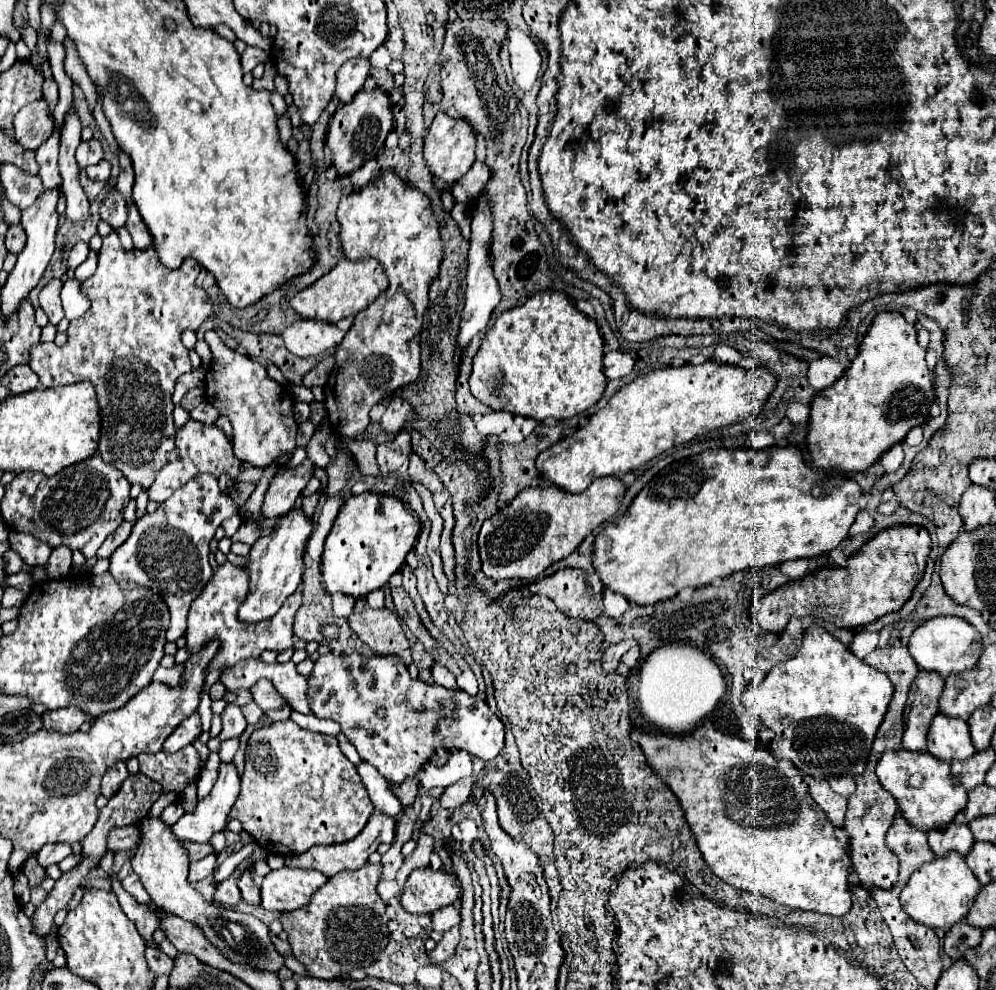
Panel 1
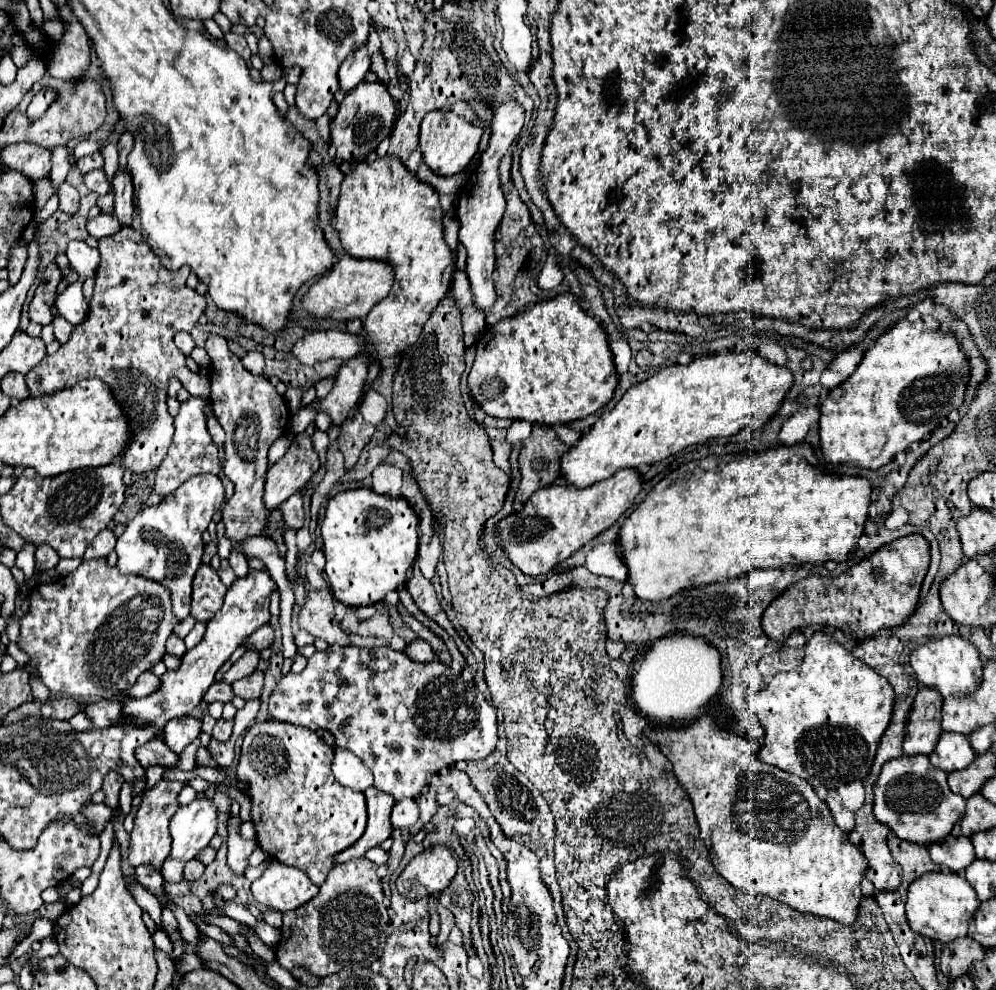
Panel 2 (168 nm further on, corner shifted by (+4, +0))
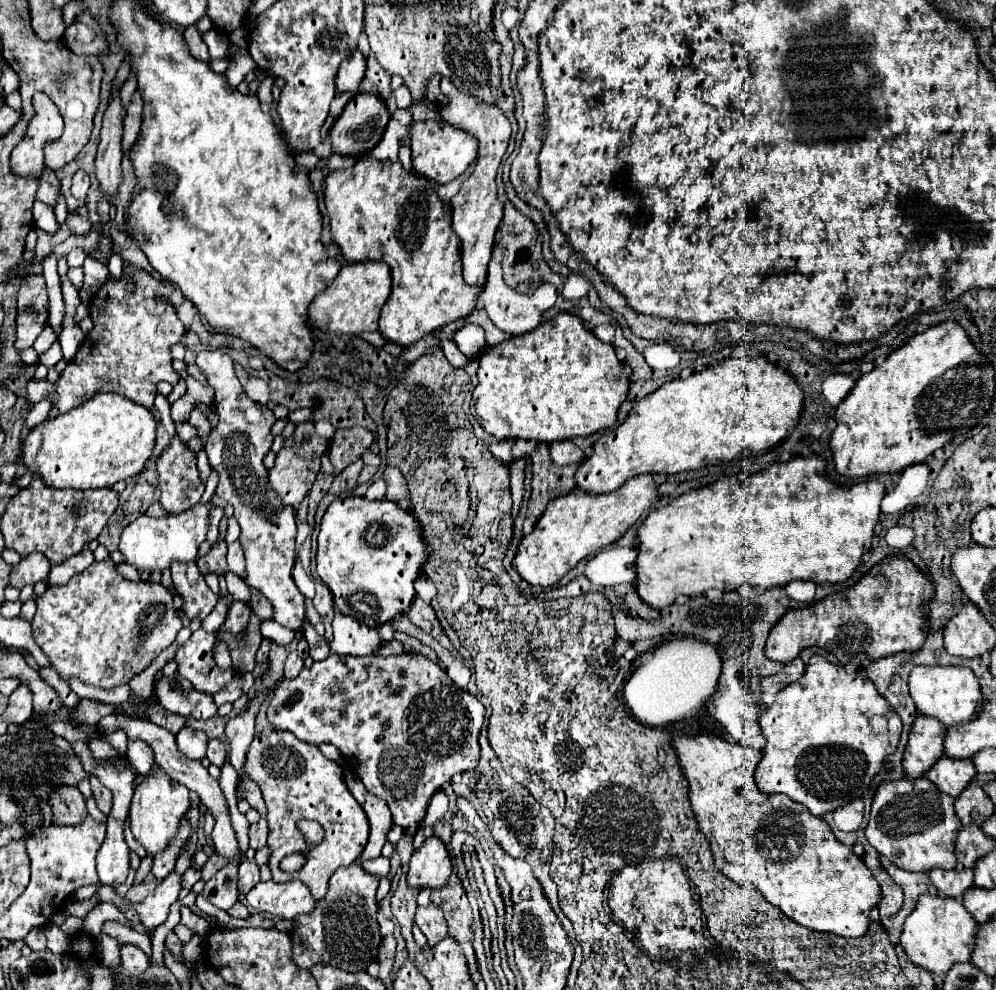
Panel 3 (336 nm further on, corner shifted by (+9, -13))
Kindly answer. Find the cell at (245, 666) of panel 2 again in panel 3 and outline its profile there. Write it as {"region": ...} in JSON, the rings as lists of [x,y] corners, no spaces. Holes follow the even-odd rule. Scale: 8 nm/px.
{"region":[[[203,629],[195,631],[191,639],[179,647],[175,657],[179,663],[179,675],[189,679],[197,691],[207,695],[215,695],[235,677],[233,669],[223,671],[213,663],[213,655],[209,651],[209,633]]]}

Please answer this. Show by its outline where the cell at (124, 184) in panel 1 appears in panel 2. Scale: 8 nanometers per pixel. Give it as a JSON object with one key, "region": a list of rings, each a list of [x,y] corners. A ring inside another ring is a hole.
{"region":[[[128,132],[120,136],[120,142],[118,142],[118,152],[120,152],[120,166],[126,166],[126,156],[130,154],[130,150],[132,150],[132,144],[134,144],[134,136],[130,136]]]}

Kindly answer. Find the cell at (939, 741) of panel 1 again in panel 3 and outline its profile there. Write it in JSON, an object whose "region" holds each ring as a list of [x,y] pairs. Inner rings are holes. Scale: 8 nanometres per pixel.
{"region":[[[943,755],[929,771],[927,779],[933,781],[941,791],[945,791],[951,797],[957,797],[965,785],[973,779],[975,767],[971,759],[949,759]]]}

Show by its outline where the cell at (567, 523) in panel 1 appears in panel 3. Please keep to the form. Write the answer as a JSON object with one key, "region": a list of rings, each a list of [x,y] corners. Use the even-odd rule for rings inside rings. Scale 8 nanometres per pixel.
{"region":[[[653,475],[631,477],[617,491],[607,495],[561,495],[549,501],[541,519],[535,523],[533,533],[521,539],[513,567],[529,585],[547,589],[555,585],[567,571],[571,571],[581,559],[595,555],[599,549],[617,541],[657,499],[659,495]]]}

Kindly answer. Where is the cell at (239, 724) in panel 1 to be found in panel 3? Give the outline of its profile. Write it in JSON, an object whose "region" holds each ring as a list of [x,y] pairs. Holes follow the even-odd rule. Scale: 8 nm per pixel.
{"region":[[[209,741],[207,743],[207,759],[213,765],[221,767],[227,761],[227,749],[225,749],[225,745],[221,741]]]}

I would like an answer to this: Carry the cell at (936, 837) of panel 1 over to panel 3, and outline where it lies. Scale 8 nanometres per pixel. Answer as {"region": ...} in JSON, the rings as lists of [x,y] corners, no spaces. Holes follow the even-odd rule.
{"region":[[[933,869],[929,871],[929,879],[933,885],[947,897],[961,897],[965,889],[973,885],[973,869],[957,871],[957,869]]]}

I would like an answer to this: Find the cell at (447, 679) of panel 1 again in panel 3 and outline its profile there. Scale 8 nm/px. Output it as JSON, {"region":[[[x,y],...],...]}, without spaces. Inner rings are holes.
{"region":[[[389,641],[379,649],[379,655],[405,655],[405,647],[399,641]]]}

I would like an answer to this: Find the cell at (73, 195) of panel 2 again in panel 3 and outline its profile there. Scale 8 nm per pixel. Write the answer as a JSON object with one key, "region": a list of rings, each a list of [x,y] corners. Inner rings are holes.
{"region":[[[69,213],[69,215],[67,215],[65,225],[67,225],[69,231],[75,233],[75,235],[85,235],[85,233],[91,229],[89,219],[83,219],[81,215],[75,215],[75,213]]]}

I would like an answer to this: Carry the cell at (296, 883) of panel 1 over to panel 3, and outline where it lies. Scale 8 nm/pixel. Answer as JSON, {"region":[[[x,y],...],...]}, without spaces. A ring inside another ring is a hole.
{"region":[[[261,881],[247,895],[247,903],[259,913],[271,913],[281,919],[293,919],[303,913],[311,913],[315,899],[301,881]]]}

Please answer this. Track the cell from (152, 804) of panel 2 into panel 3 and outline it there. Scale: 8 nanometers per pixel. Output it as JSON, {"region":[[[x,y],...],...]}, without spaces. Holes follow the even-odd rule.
{"region":[[[155,765],[149,775],[145,775],[143,783],[137,785],[133,803],[131,803],[131,833],[145,847],[147,855],[157,855],[169,849],[173,835],[177,835],[177,827],[185,811],[189,809],[189,791],[185,787],[177,787],[177,783],[169,783],[169,777]]]}

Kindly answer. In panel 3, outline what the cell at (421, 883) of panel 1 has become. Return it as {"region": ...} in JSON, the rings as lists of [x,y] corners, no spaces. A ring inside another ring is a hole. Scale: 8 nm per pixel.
{"region":[[[429,837],[423,847],[419,847],[411,857],[411,867],[407,873],[407,885],[415,889],[439,889],[445,887],[453,871],[449,853],[441,839]]]}

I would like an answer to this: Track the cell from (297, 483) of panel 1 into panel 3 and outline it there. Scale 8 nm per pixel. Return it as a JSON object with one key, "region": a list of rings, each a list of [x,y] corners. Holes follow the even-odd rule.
{"region":[[[311,421],[299,423],[295,429],[295,435],[285,439],[283,449],[277,453],[275,465],[269,471],[269,485],[281,497],[285,507],[287,505],[297,507],[305,499],[305,495],[311,491],[315,477],[319,473],[319,467],[321,467],[321,455],[325,451],[327,451],[327,443],[315,433],[315,425]]]}

